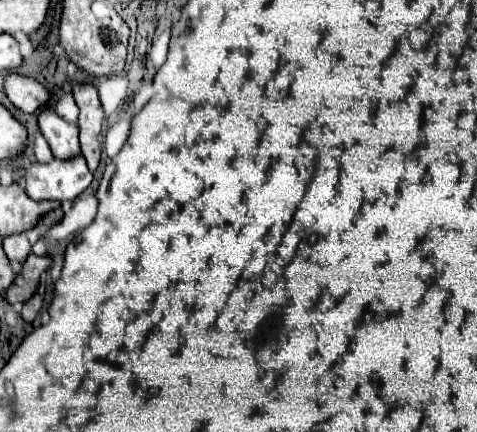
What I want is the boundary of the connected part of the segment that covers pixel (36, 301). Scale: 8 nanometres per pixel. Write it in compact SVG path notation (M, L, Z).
M39 285L39 289L35 291L35 295L23 305L21 309L21 317L27 321L27 323L33 323L41 305L43 305L43 295L45 295L45 285Z

